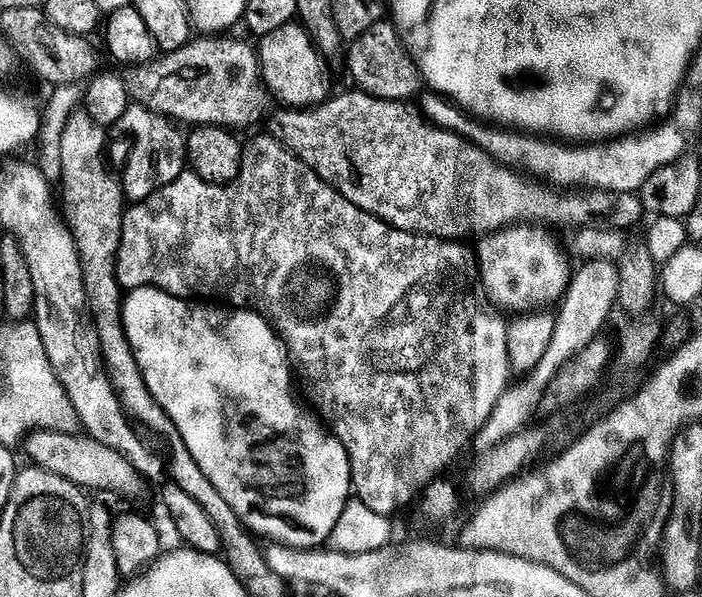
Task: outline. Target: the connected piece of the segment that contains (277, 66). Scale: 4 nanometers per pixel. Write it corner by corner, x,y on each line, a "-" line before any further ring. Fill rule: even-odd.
294,24
279,25
259,39
256,46
258,73
261,83
269,91
269,95
284,103
281,105
288,108
315,107
317,104
324,103
332,94
326,78
326,64
324,62
326,60
314,44
311,33
304,26
-
276,36
284,36
288,42
286,44
280,44
280,42
272,44
273,58
266,60
262,56
264,46
268,44
268,40
272,40

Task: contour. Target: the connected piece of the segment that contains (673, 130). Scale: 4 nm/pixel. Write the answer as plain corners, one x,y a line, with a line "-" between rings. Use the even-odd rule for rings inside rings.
444,102
440,108
439,123
444,126
454,126
456,135
464,139
476,142
486,140
485,145
494,146
493,155
501,158
505,165
512,168
521,167
523,171
547,183
562,188
605,188
613,194
619,194
623,188
638,189
652,172
677,163
685,149
684,136
679,126
672,122
652,126
645,132
628,136
625,140
618,141
612,149
602,144
604,142
570,145
544,136
487,124
466,115
461,109
448,102

